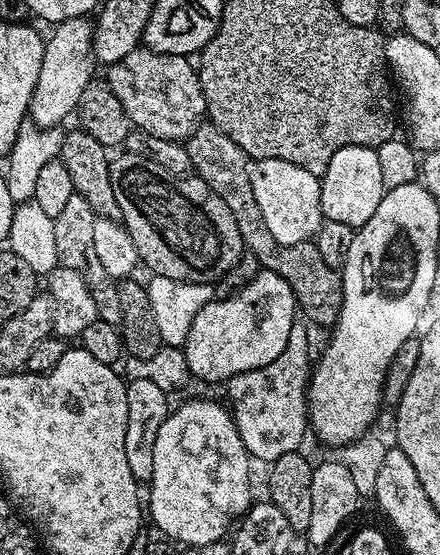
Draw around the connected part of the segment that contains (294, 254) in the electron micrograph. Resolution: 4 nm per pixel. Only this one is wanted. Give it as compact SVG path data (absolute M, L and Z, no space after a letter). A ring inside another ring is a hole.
M202 122L184 141L187 154L193 163L193 172L227 202L227 210L235 214L235 226L239 226L239 234L243 238L246 249L255 254L262 269L273 271L286 280L294 291L297 307L303 313L306 321L314 320L317 324L332 326L337 323L339 312L343 306L343 286L341 273L338 269L327 266L319 255L316 243L304 240L298 244L280 244L275 242L271 230L267 230L267 222L263 222L263 213L259 210L259 202L251 190L250 157L243 149L235 146L227 134L223 134L211 122ZM309 319L309 320L308 320Z

